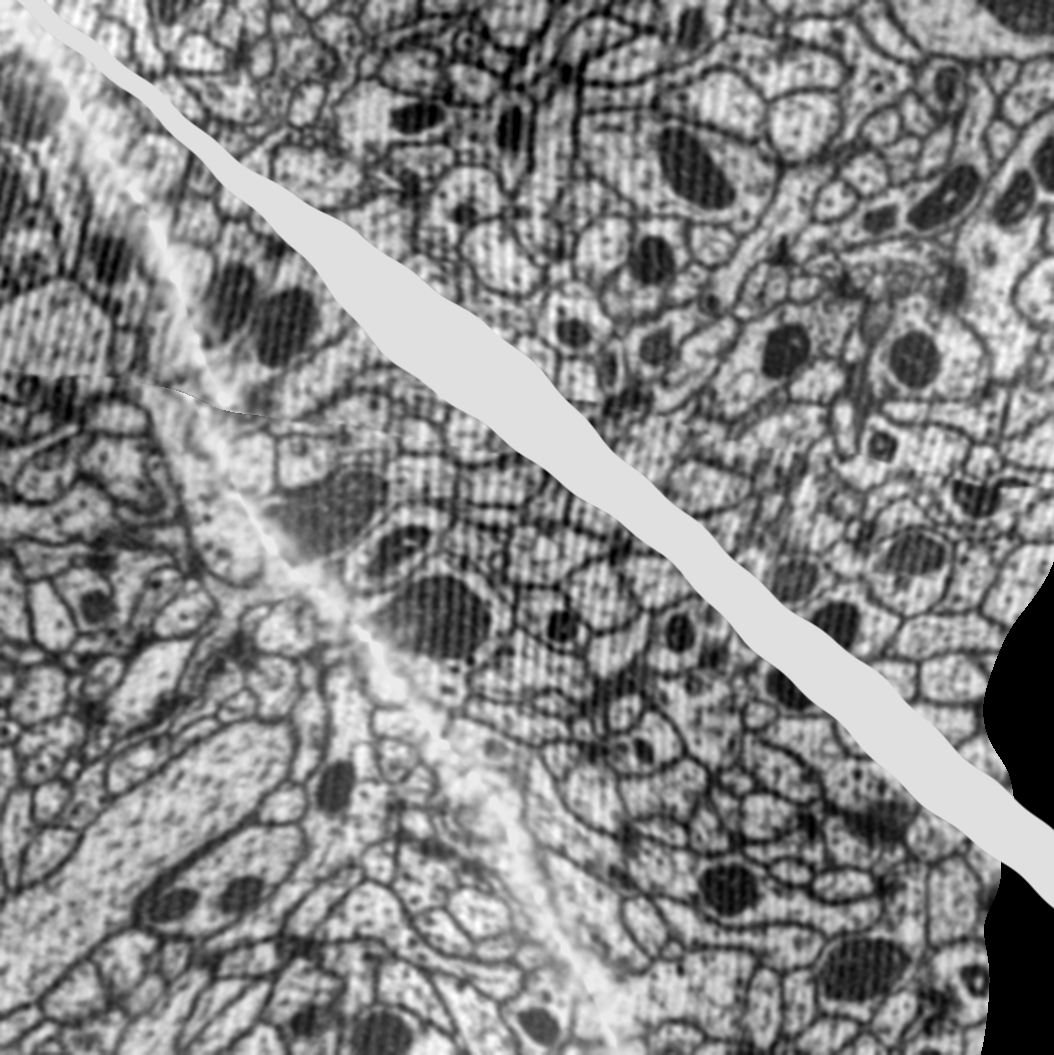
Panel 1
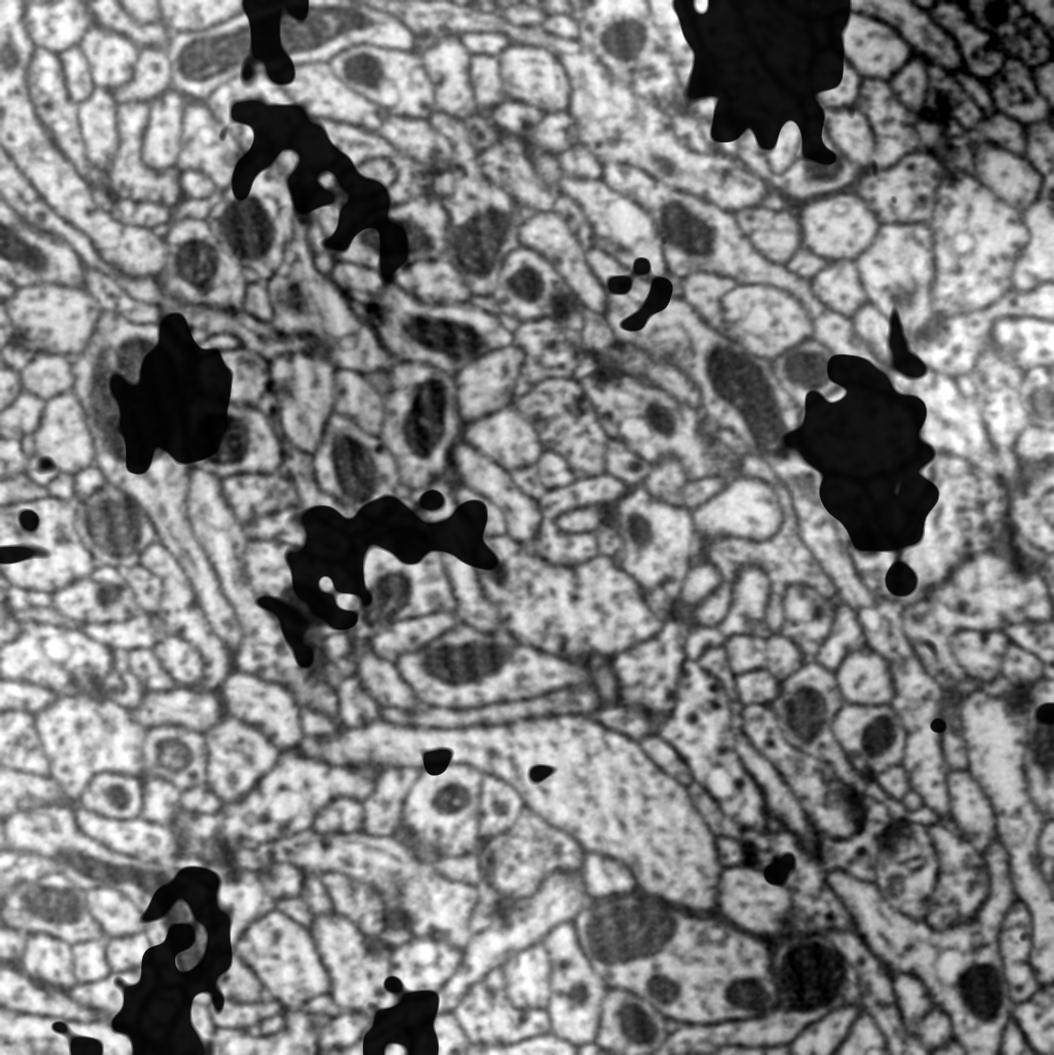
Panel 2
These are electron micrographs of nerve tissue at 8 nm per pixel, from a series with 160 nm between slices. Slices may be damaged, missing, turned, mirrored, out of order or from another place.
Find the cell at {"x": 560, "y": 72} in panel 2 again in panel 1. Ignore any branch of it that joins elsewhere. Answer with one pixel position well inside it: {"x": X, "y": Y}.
{"x": 516, "y": 15}

